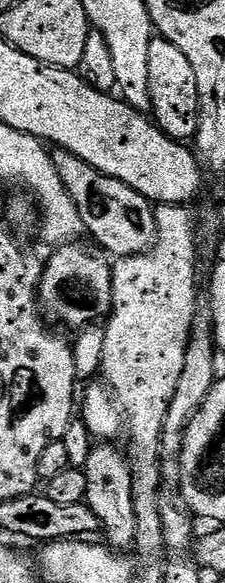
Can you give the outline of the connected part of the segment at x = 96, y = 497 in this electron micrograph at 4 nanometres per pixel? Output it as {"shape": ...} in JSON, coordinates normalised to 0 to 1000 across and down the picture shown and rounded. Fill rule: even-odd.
{"shape":[[[436,760],[413,765],[382,789],[373,810],[391,822],[378,864],[409,870],[427,890],[453,894],[467,926],[493,942],[560,945],[609,930],[613,906],[587,863],[587,808],[564,779],[507,760]]]}

